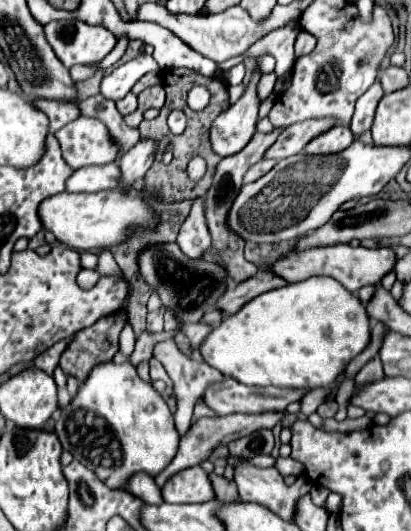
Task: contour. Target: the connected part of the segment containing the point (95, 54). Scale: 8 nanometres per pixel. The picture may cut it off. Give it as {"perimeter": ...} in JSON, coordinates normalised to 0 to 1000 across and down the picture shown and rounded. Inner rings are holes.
{"perimeter":[[[129,38],[109,49],[109,68],[158,128],[231,121],[285,83],[285,72],[260,53],[202,45],[202,38]]]}

